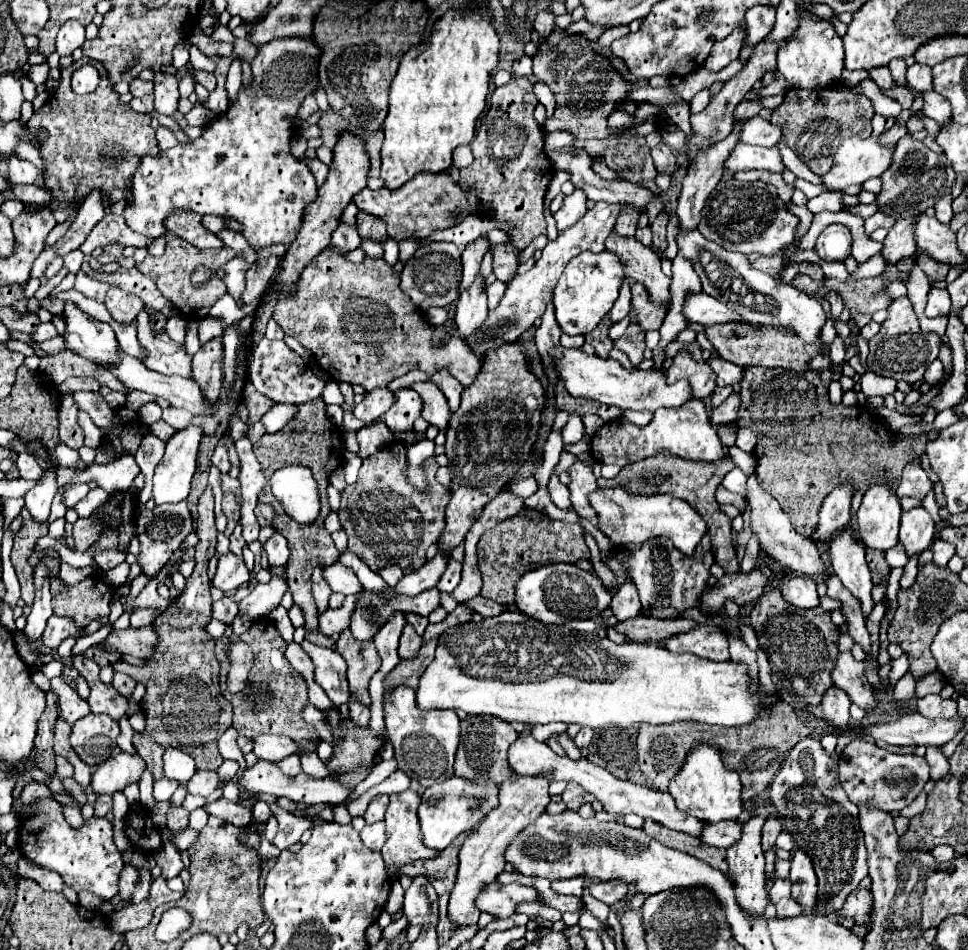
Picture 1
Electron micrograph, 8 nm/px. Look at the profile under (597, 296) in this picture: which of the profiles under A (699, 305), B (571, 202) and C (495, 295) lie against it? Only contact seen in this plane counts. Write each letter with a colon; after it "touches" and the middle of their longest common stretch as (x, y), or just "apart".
A: apart
B: apart
C: apart

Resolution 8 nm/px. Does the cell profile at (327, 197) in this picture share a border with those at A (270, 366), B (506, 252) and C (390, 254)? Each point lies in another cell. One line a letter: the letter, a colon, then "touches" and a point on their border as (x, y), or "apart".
A: apart
B: apart
C: apart

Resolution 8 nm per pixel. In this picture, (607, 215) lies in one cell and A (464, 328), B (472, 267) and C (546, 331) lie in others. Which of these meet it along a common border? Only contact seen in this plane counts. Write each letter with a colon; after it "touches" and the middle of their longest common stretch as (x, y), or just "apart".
A: touches (479, 327)
B: apart
C: touches (545, 308)

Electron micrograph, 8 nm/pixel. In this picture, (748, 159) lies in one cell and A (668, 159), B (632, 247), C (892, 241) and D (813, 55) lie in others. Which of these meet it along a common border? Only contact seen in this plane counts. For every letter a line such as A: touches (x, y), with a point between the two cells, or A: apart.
A: apart
B: apart
C: apart
D: apart

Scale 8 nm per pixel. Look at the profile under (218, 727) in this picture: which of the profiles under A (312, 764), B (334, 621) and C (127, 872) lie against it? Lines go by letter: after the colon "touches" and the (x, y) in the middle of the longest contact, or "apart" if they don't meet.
A: apart
B: apart
C: apart

